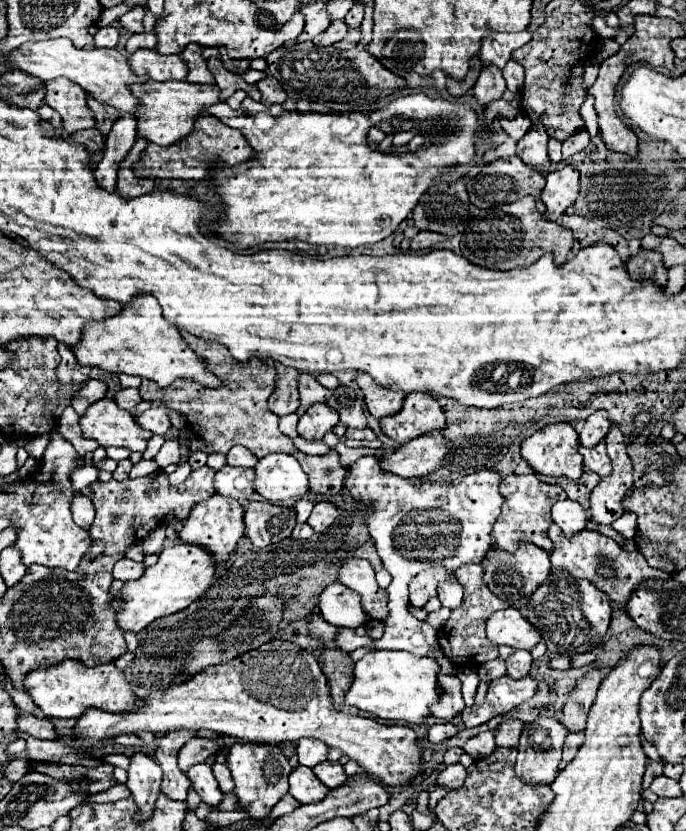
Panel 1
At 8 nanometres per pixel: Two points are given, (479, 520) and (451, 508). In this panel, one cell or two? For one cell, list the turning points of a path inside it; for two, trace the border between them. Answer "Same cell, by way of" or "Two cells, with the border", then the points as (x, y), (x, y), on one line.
Same cell, by way of (464, 515)

